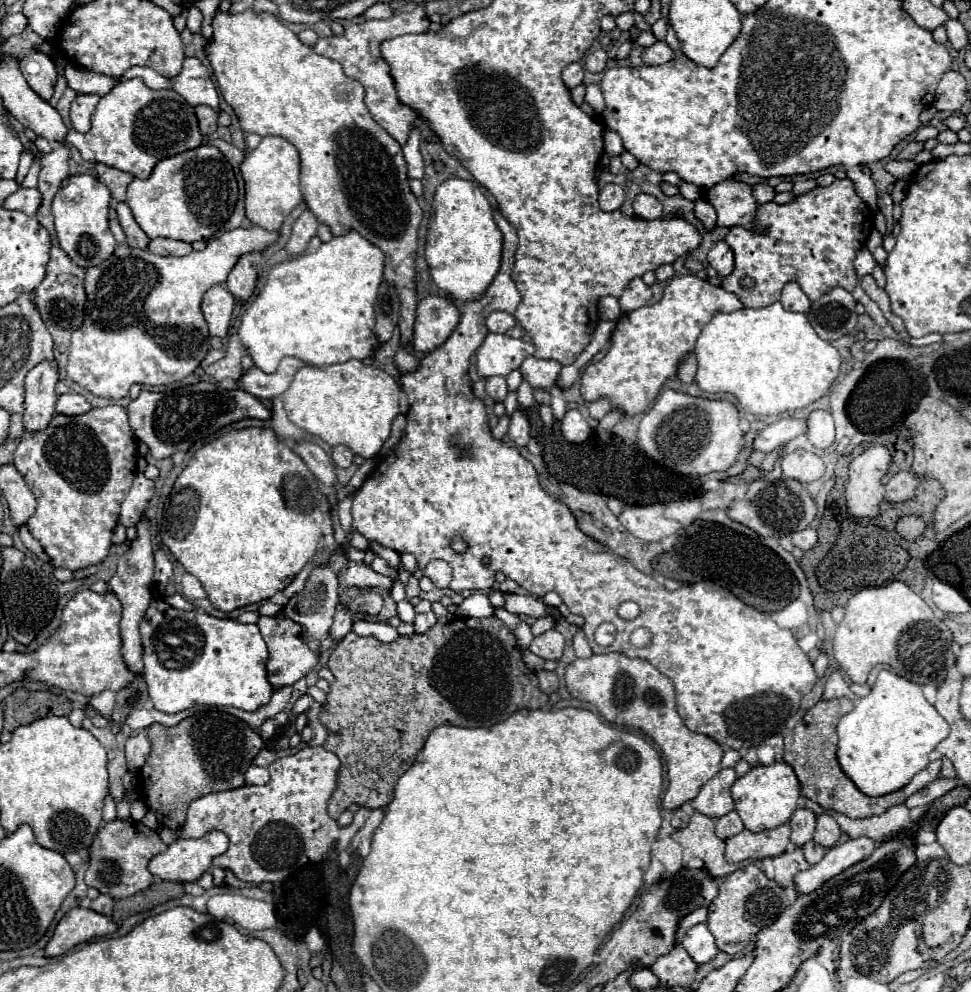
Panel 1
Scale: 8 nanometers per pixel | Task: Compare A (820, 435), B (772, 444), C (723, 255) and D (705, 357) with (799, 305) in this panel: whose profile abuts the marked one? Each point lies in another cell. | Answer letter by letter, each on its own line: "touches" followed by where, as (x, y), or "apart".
A: apart
B: apart
C: apart
D: touches (789, 310)

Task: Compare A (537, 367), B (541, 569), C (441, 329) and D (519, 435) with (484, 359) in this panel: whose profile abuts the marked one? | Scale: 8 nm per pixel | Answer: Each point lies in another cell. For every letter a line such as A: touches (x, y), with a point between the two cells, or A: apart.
A: touches (524, 359)
B: touches (481, 343)
C: apart
D: apart

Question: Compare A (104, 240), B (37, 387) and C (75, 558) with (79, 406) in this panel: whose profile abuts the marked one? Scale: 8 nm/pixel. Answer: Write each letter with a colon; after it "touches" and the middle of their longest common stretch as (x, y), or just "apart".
A: apart
B: touches (55, 404)
C: touches (73, 415)

